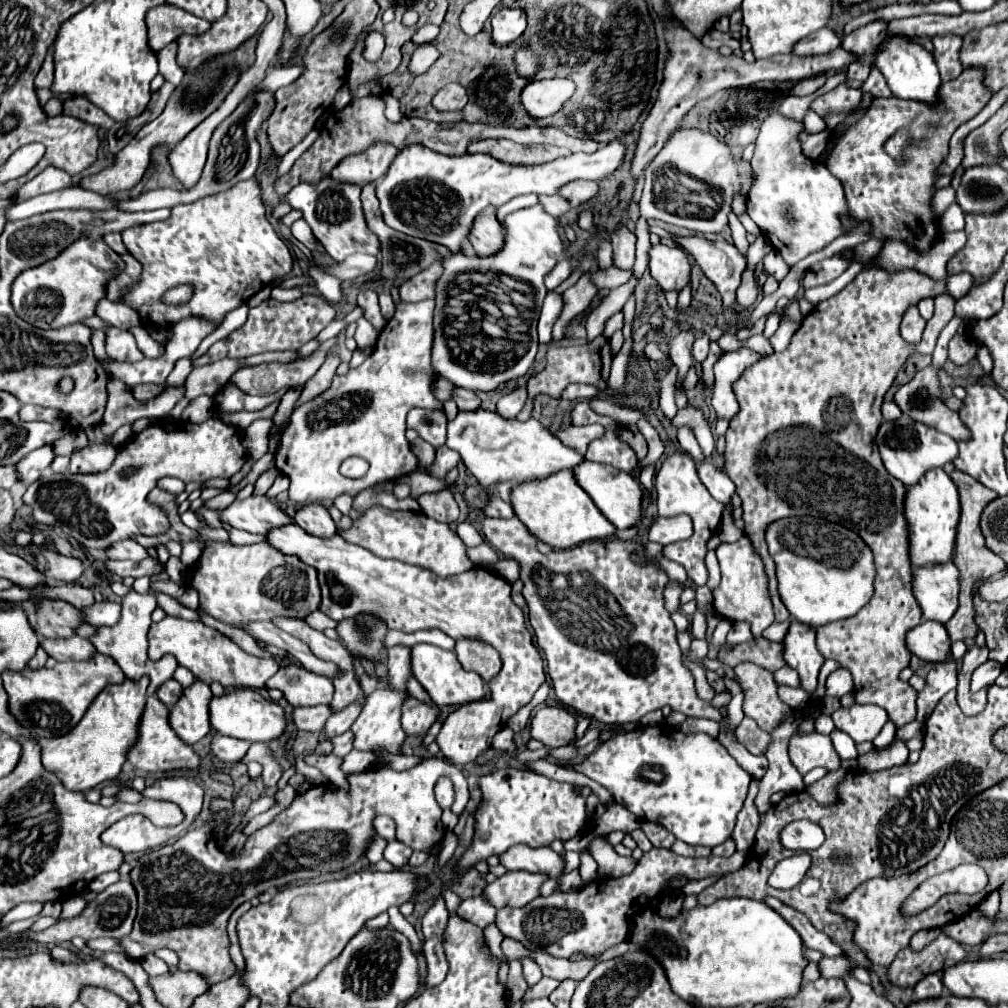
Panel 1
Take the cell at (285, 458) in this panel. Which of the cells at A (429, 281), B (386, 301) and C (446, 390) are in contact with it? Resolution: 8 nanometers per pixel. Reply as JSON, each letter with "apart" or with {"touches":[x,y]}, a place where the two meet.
{"A":{"touches":[410,302]},"B":{"touches":[394,303]},"C":{"touches":[434,393]}}

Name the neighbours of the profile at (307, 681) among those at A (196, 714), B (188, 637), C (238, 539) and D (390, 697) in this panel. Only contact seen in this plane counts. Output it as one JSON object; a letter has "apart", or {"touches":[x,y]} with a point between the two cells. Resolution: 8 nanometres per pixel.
{"A":"apart","B":{"touches":[270,677]},"C":"apart","D":"apart"}

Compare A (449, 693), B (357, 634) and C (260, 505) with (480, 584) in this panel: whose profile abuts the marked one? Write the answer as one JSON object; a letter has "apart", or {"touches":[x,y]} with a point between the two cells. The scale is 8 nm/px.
{"A":{"touches":[476,700]},"B":{"touches":[372,613]},"C":{"touches":[278,526]}}

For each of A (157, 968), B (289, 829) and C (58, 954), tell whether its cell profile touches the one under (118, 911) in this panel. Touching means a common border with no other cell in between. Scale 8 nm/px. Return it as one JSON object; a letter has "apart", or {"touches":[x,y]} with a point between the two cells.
{"A":"apart","B":{"touches":[137,906]},"C":{"touches":[61,944]}}

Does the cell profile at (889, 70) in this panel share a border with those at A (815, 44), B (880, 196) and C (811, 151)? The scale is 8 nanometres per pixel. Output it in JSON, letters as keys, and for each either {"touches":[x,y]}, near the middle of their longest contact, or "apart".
{"A":"apart","B":{"touches":[919,99]},"C":"apart"}

